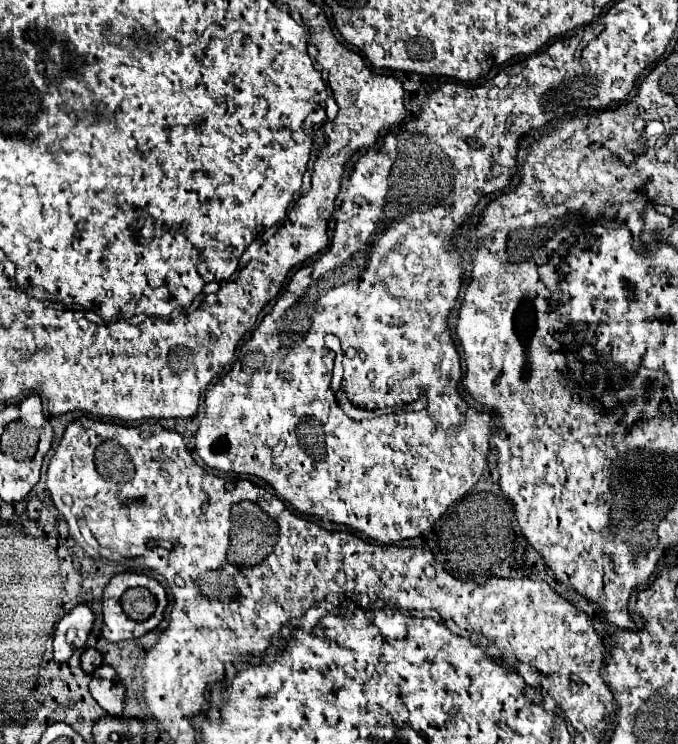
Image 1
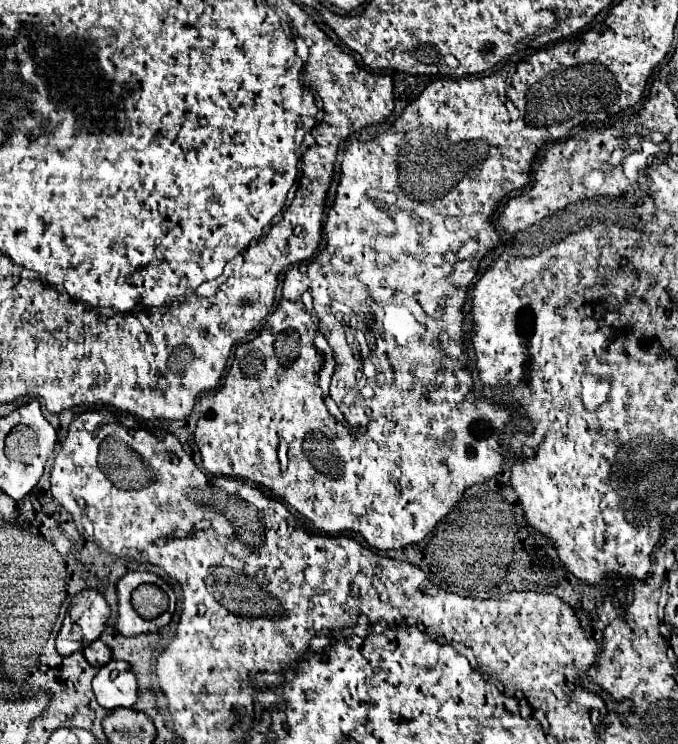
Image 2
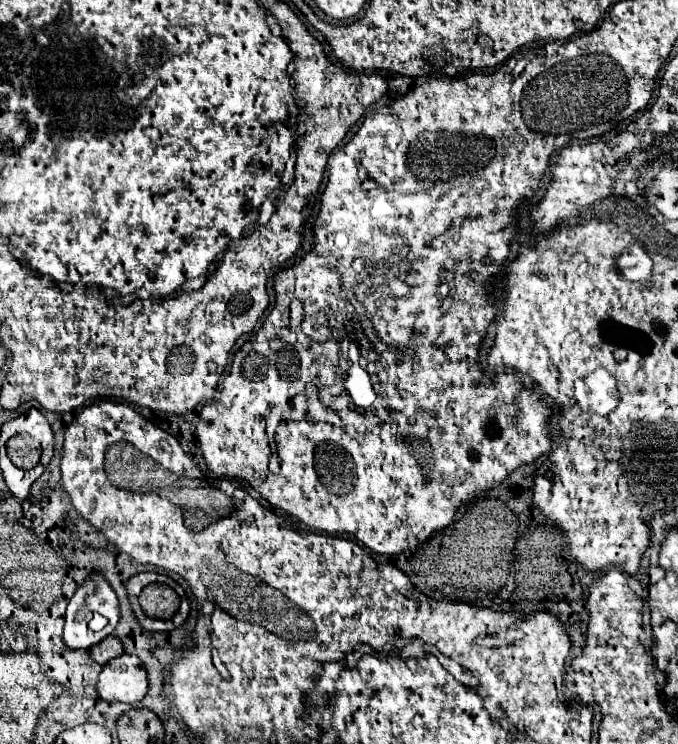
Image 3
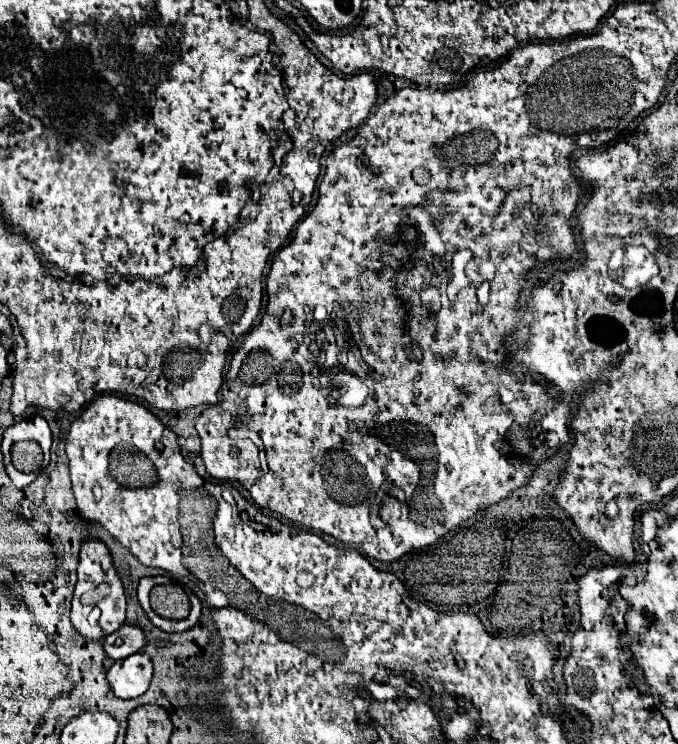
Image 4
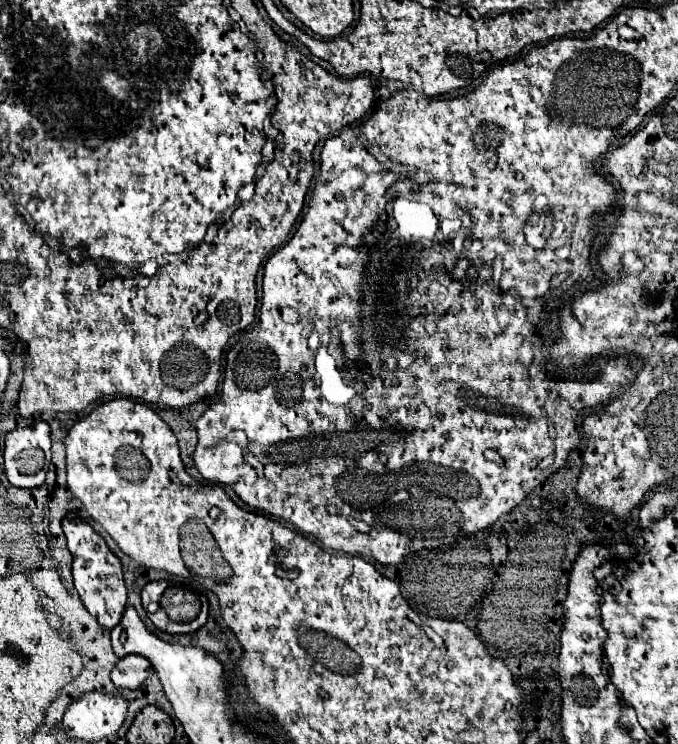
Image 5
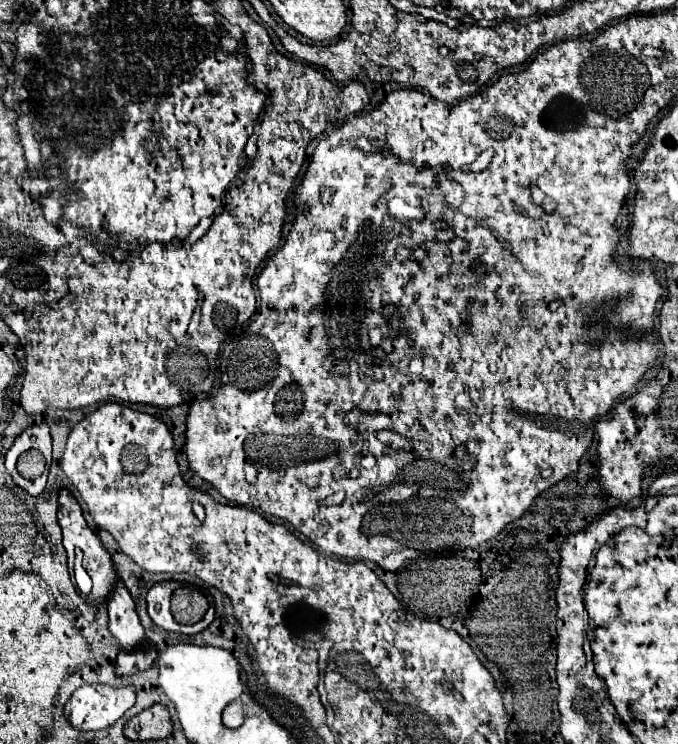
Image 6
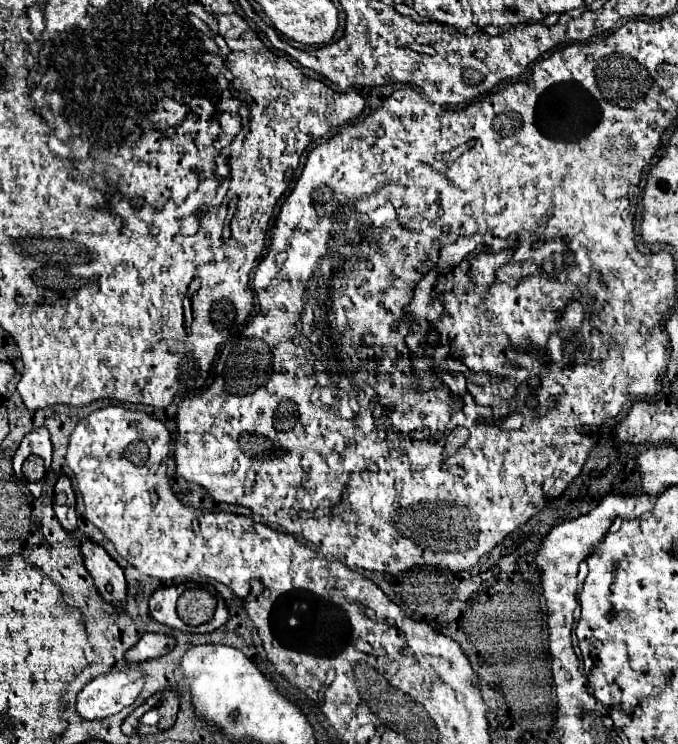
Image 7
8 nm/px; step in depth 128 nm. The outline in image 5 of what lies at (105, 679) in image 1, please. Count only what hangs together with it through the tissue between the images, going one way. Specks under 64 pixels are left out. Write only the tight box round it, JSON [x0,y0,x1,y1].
[112,656,152,688]

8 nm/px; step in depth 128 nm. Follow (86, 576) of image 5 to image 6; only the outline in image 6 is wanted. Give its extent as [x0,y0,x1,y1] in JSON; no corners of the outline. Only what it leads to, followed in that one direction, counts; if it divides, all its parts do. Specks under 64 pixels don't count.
[58,490,118,606]

